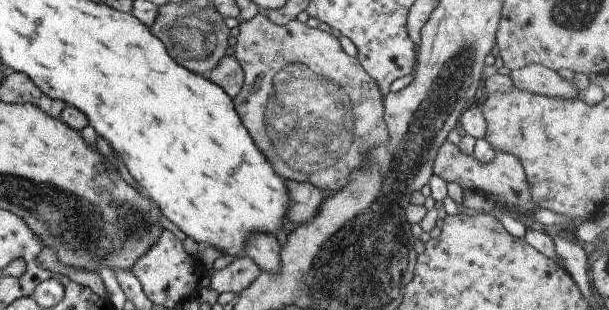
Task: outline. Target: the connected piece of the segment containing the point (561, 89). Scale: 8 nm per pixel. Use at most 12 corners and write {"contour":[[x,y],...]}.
{"contour":[[531,63],[504,72],[514,89],[575,99],[576,86]]}

